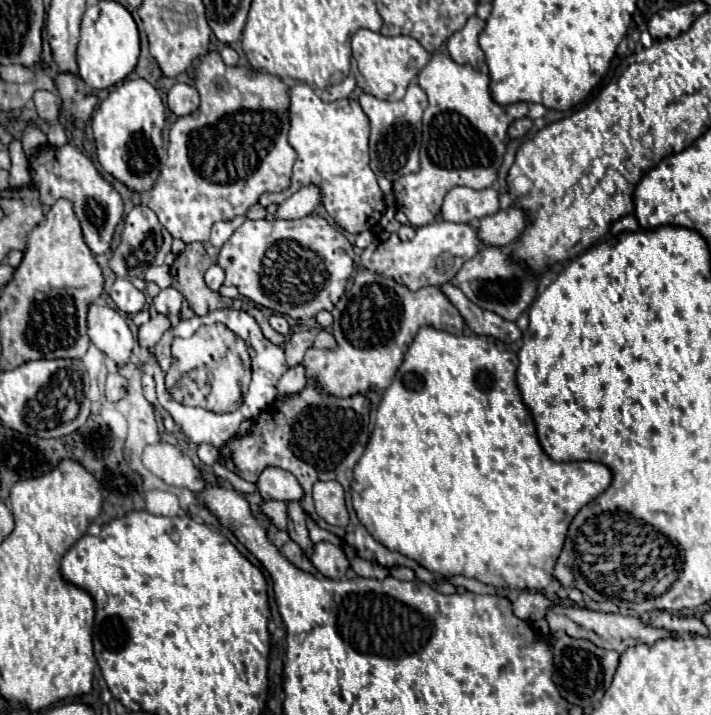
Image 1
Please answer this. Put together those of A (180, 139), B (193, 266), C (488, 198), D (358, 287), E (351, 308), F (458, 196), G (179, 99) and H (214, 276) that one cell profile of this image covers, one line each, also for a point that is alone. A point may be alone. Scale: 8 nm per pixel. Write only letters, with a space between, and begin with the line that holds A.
A
B
C F
D E
G
H

